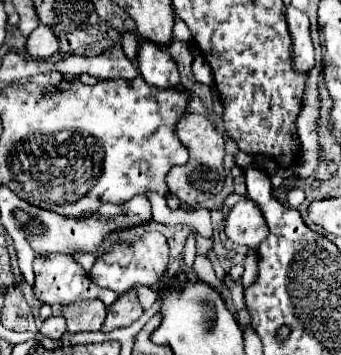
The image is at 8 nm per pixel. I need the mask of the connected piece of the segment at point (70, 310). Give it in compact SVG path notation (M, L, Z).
M87 300L79 304L63 306L63 316L67 320L67 332L97 332L107 316L107 308L101 300Z

